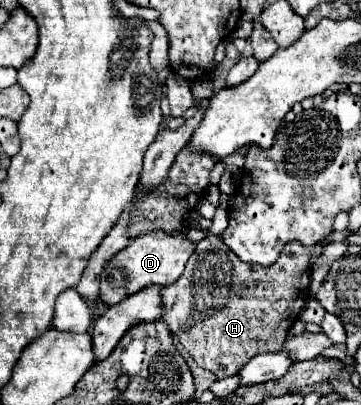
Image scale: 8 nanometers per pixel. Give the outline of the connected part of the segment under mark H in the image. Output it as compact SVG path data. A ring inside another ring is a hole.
M212 237L200 241L198 259L194 251L190 261L186 263L182 277L178 277L176 283L166 285L162 289L162 301L166 307L162 321L170 327L174 335L178 335L178 341L190 351L190 355L200 367L212 371L218 379L224 379L238 373L242 365L246 365L246 361L250 361L252 357L282 349L292 323L298 319L300 311L308 301L310 273L312 273L310 265L312 265L314 247L312 245L306 247L294 241L284 247L284 251L280 253L274 265L248 267L248 263L240 261L238 257L230 257L230 251L216 241L218 239Z

